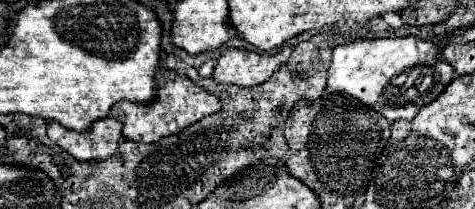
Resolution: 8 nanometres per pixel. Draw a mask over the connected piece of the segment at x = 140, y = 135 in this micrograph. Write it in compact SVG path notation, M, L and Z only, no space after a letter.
M160 68L155 79L161 77L164 78L156 84L158 96L152 102L148 102L148 104L132 104L132 102L120 100L120 102L116 102L112 106L110 116L124 124L124 130L122 130L124 138L134 140L134 142L156 142L156 140L160 140L164 136L170 136L170 134L176 134L176 132L184 130L188 124L194 124L194 122L202 120L204 116L214 114L214 112L220 110L220 106L222 106L220 100L214 94L200 88L188 76L180 76L174 70Z

